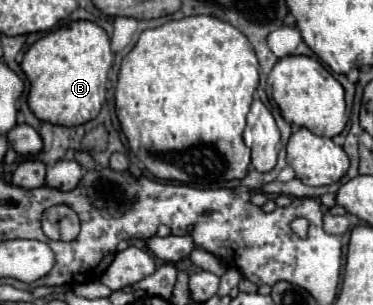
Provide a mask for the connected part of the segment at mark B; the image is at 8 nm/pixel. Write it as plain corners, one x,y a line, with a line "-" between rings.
77,20
47,32
29,46
21,62
21,70
31,82
29,106
33,114
59,126
79,126
93,120
105,102
105,82
113,58
109,36
95,22

